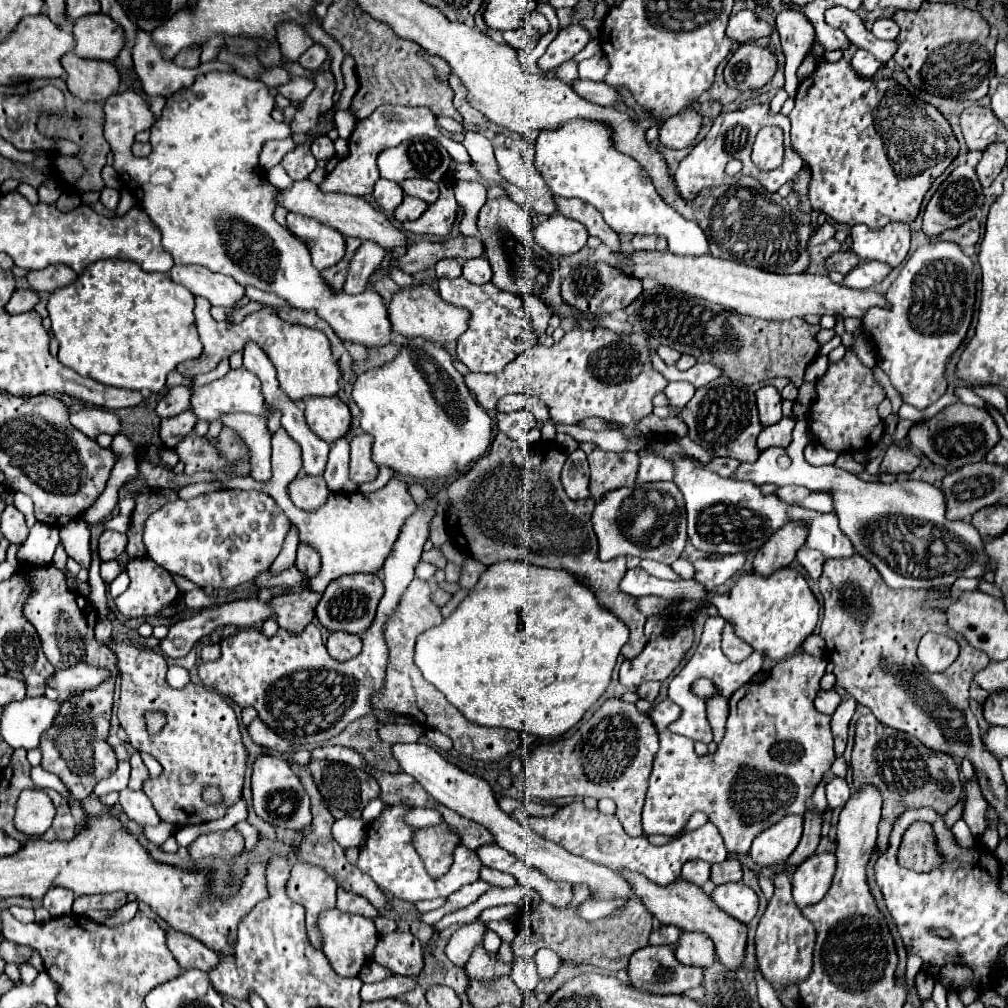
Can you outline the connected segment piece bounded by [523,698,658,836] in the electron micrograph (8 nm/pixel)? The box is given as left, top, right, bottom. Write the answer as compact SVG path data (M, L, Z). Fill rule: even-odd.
M608 698L574 736L542 744L530 752L524 764L524 798L554 800L564 796L592 796L600 800L608 796L618 806L616 816L624 830L632 836L642 836L640 814L656 752L658 730L652 726L650 716L640 712L636 704Z

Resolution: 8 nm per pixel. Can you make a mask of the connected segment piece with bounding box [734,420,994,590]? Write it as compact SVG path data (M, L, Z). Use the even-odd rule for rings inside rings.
M798 420L790 446L764 450L756 462L740 464L734 478L756 484L798 484L810 490L832 490L840 528L848 534L848 538L852 538L856 552L876 566L890 588L928 590L934 586L952 586L956 578L982 578L988 570L994 570L994 562L984 552L984 542L976 528L964 520L956 522L946 518L942 490L928 482L910 478L894 484L864 482L836 466L810 466L804 462L802 454L810 440L810 424L806 420ZM880 532L890 538L880 538Z

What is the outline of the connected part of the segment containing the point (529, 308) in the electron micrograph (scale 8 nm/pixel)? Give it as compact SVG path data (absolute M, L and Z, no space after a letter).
M522 294L522 302L526 312L530 314L534 328L536 328L540 334L544 334L544 330L546 330L546 326L548 326L548 320L550 320L550 316L552 316L550 306L548 306L542 298L532 296L532 294Z

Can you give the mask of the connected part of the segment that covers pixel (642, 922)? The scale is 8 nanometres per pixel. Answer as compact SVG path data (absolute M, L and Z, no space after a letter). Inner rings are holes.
M574 884L572 902L566 908L556 908L542 900L532 910L530 908L518 910L518 914L514 918L514 926L516 926L516 938L512 942L514 958L532 960L540 948L550 948L568 966L590 964L590 966L604 968L610 972L626 970L628 958L632 956L632 952L648 946L648 936L652 932L652 914L642 906L642 902L638 898L632 898L626 904L622 916L588 922L576 914L576 908L578 908L578 904L584 902L584 896L590 896L588 886Z

